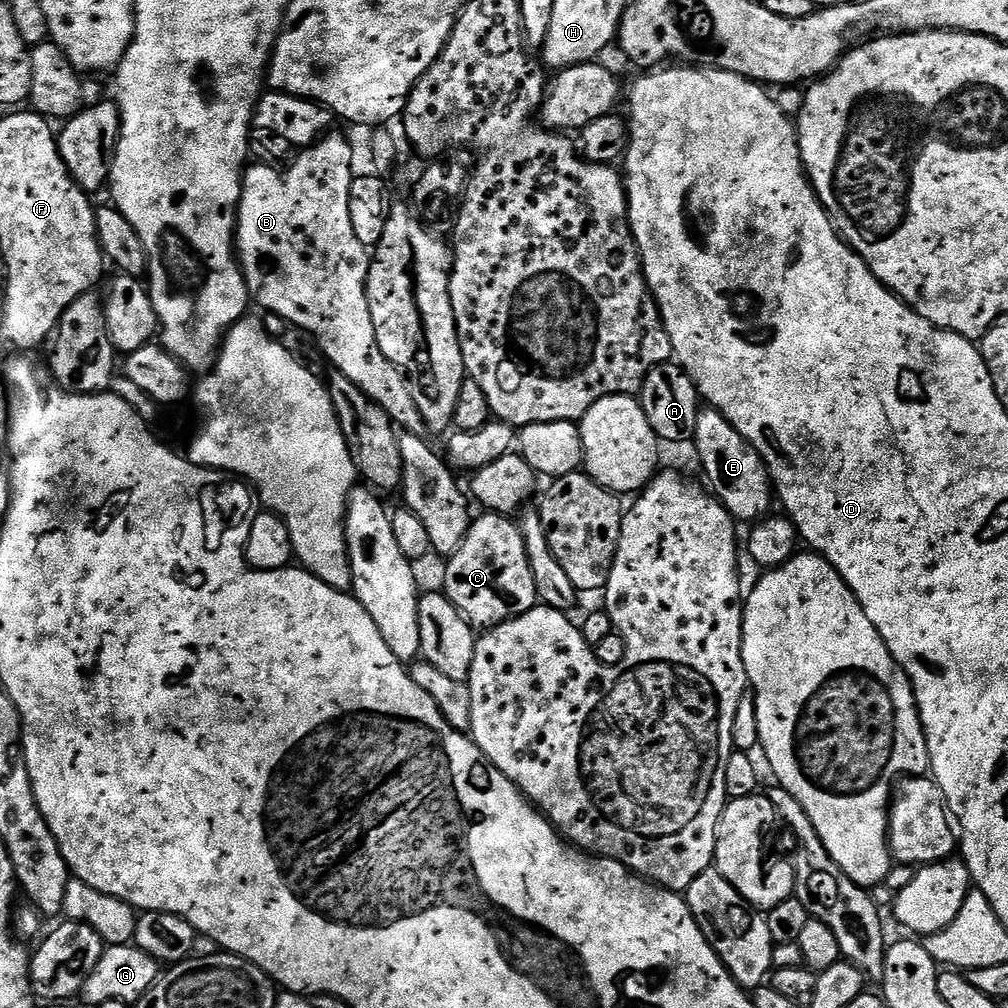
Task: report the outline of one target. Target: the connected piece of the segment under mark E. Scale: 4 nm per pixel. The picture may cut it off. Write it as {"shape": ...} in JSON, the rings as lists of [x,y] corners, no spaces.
{"shape":[[[701,407],[694,437],[695,444],[700,451],[704,472],[712,483],[711,491],[723,504],[724,509],[732,515],[733,520],[759,522],[773,511],[774,485],[769,477],[768,467],[764,465],[764,459],[742,434],[738,434],[738,430],[734,430],[730,421],[716,408]]]}

